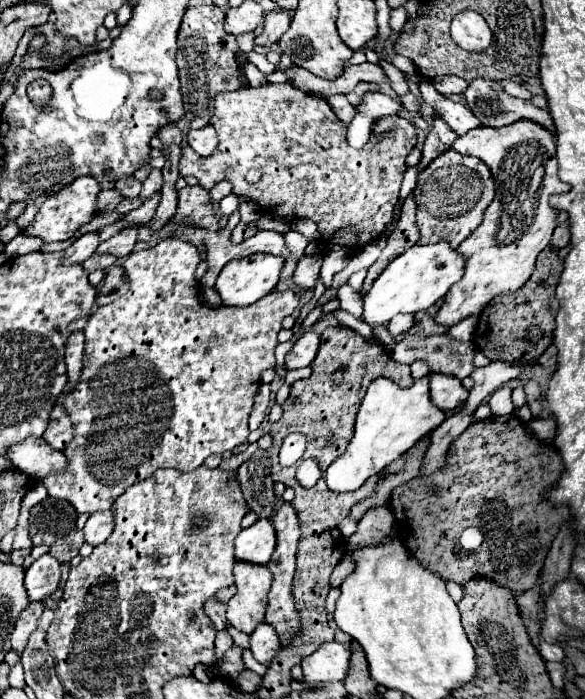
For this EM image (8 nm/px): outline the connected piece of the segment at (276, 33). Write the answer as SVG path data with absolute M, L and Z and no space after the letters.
M273 9L265 13L265 27L263 35L255 41L259 45L273 45L279 41L279 37L289 29L289 13L285 9Z

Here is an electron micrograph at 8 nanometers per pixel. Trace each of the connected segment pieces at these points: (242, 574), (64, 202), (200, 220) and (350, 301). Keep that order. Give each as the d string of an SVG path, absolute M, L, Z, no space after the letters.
M235 561L233 567L237 593L227 603L227 621L245 633L251 633L265 617L267 593L273 575L267 565Z
M77 177L73 183L65 185L63 189L59 189L57 193L49 195L47 201L43 203L43 207L39 209L39 213L35 215L35 221L29 225L27 235L37 235L41 237L45 243L51 241L63 241L73 237L73 233L87 221L91 221L95 217L95 199L97 193L101 191L99 183L93 177Z
M201 185L195 187L183 187L179 191L179 207L175 213L175 219L179 221L191 221L197 227L205 227L209 231L219 229L219 217L213 211L209 191Z
M347 283L339 287L339 299L341 299L341 309L347 309L351 315L355 315L357 319L361 319L363 313L363 305L361 305L361 295L357 295L359 291L351 289Z

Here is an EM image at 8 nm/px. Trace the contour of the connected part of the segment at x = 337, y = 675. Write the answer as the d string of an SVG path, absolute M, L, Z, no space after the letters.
M329 641L319 645L311 655L301 659L305 683L343 681L349 665L349 645Z

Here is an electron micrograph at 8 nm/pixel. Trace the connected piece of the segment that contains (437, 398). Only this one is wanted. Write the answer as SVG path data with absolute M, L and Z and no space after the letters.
M437 373L431 381L431 401L441 411L457 411L467 401L467 389L457 381L457 377Z

